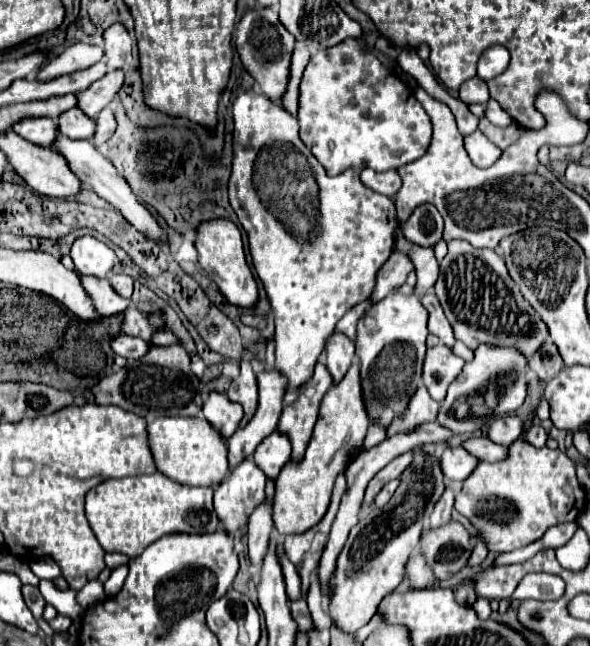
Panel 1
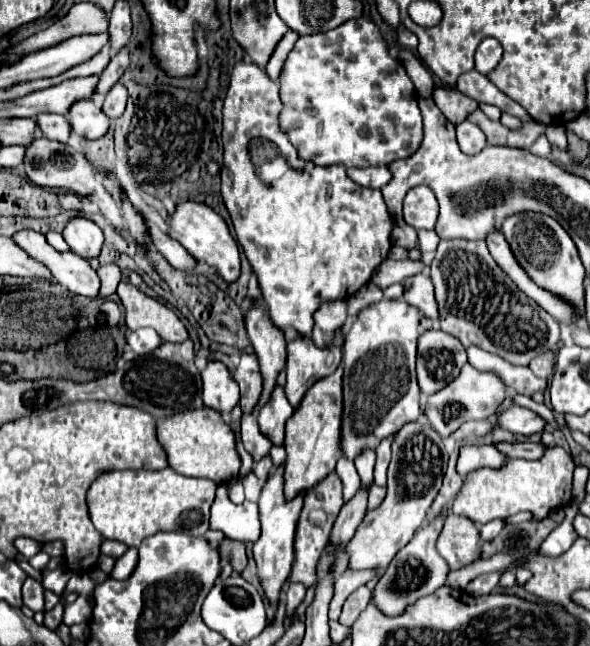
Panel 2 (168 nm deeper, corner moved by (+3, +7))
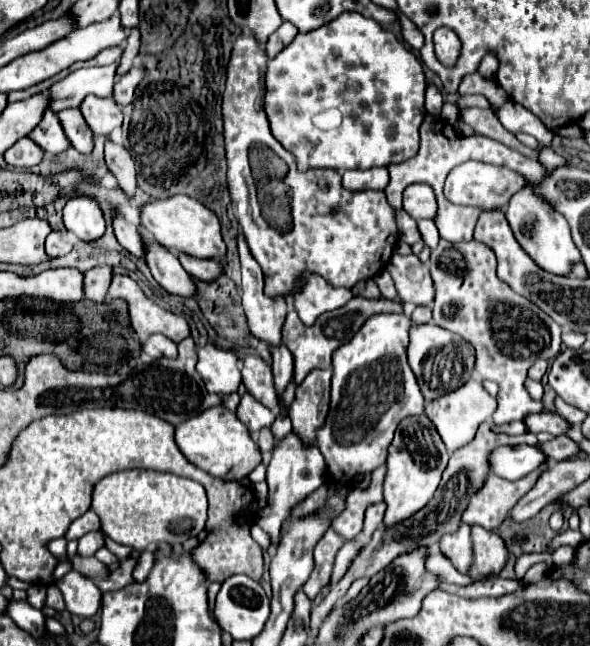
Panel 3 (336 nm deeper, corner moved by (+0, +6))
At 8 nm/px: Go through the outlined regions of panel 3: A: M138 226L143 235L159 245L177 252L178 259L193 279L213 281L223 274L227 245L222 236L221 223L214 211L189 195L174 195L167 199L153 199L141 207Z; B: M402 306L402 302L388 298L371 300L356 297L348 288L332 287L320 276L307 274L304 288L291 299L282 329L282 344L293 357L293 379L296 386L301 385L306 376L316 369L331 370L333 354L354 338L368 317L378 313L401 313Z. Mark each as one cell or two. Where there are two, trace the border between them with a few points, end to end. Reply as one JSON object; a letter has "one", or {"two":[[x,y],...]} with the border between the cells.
{"A":{"two":[[177,253],[180,251],[195,257],[214,258],[221,263]]},"B":{"two":[[355,296],[341,307],[333,311],[324,312],[313,325],[304,324],[291,305]]}}

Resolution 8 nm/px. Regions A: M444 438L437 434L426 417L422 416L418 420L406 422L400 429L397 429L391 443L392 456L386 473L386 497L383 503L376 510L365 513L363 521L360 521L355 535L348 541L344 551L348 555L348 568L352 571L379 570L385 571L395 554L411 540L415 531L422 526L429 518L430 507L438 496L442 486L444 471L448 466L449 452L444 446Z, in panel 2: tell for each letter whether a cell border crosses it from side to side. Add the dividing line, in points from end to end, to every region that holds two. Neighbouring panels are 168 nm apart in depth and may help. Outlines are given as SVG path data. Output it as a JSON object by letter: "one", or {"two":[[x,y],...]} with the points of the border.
{"A":"one"}

